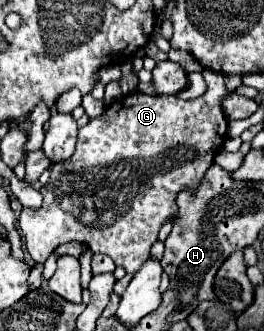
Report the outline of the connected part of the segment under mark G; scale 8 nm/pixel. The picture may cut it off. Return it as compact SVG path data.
M204 69L202 77L208 89L192 101L178 99L176 95L144 95L136 91L112 101L102 115L90 119L88 125L78 131L74 155L64 163L52 165L50 181L40 189L44 207L36 211L22 209L18 217L26 249L36 263L44 263L58 245L80 241L94 253L112 257L112 261L118 267L124 267L128 275L134 275L140 269L140 263L148 257L150 247L158 239L160 225L166 217L176 213L176 191L200 183L204 171L212 165L226 139L228 119L222 103L232 91L226 89L224 77L216 71Z

